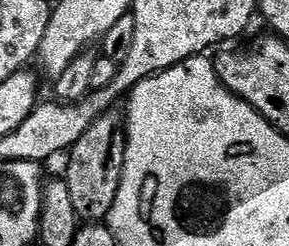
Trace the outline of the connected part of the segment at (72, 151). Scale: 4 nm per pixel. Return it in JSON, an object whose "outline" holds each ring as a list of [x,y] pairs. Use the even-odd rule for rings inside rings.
{"outline":[[[110,109],[105,114],[98,117],[95,122],[75,141],[75,145],[69,148],[67,158],[69,164],[65,167],[63,178],[67,189],[71,192],[71,202],[75,204],[75,213],[78,220],[88,221],[90,224],[97,225],[102,221],[108,220],[111,209],[115,205],[115,197],[119,193],[119,185],[123,177],[123,165],[125,164],[125,125],[120,114],[116,115],[116,110]]]}

